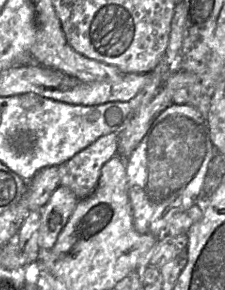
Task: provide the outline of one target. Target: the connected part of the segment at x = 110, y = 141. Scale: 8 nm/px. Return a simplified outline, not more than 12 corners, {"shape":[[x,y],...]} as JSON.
{"shape":[[110,133],[58,166],[60,186],[79,201],[95,192],[118,154]]}

